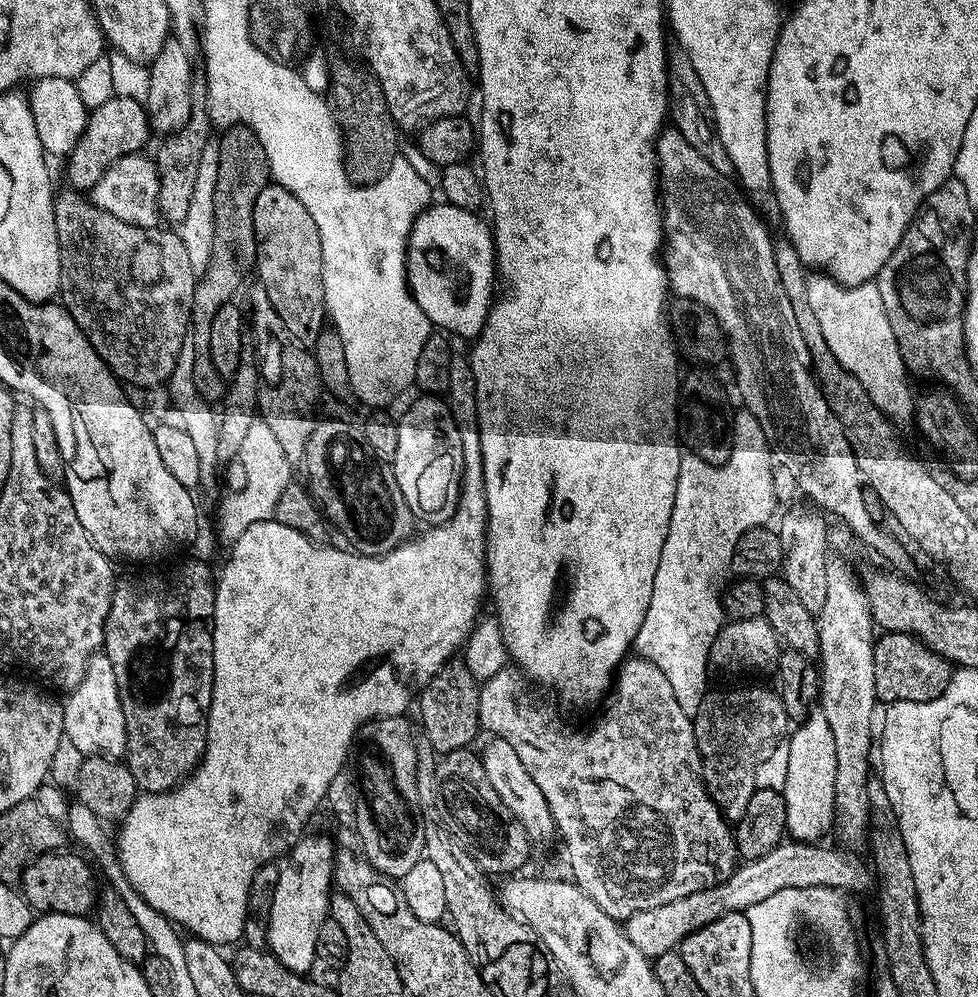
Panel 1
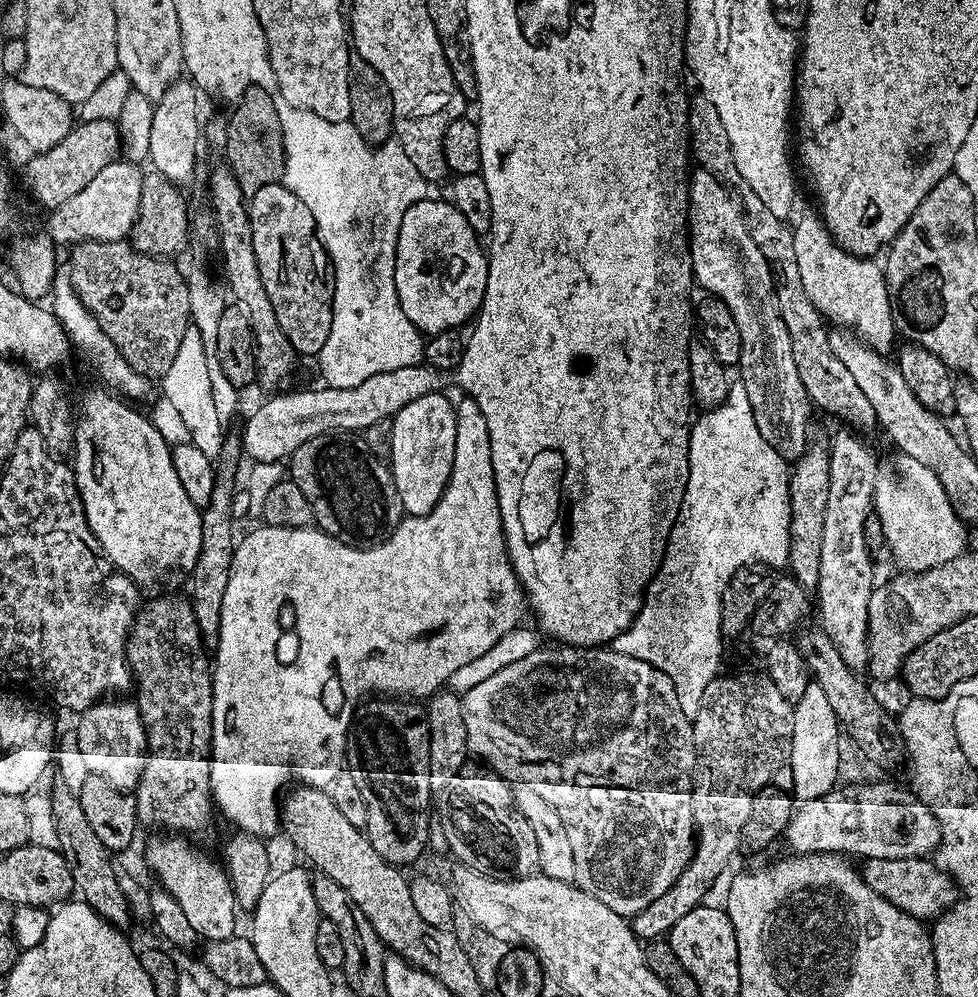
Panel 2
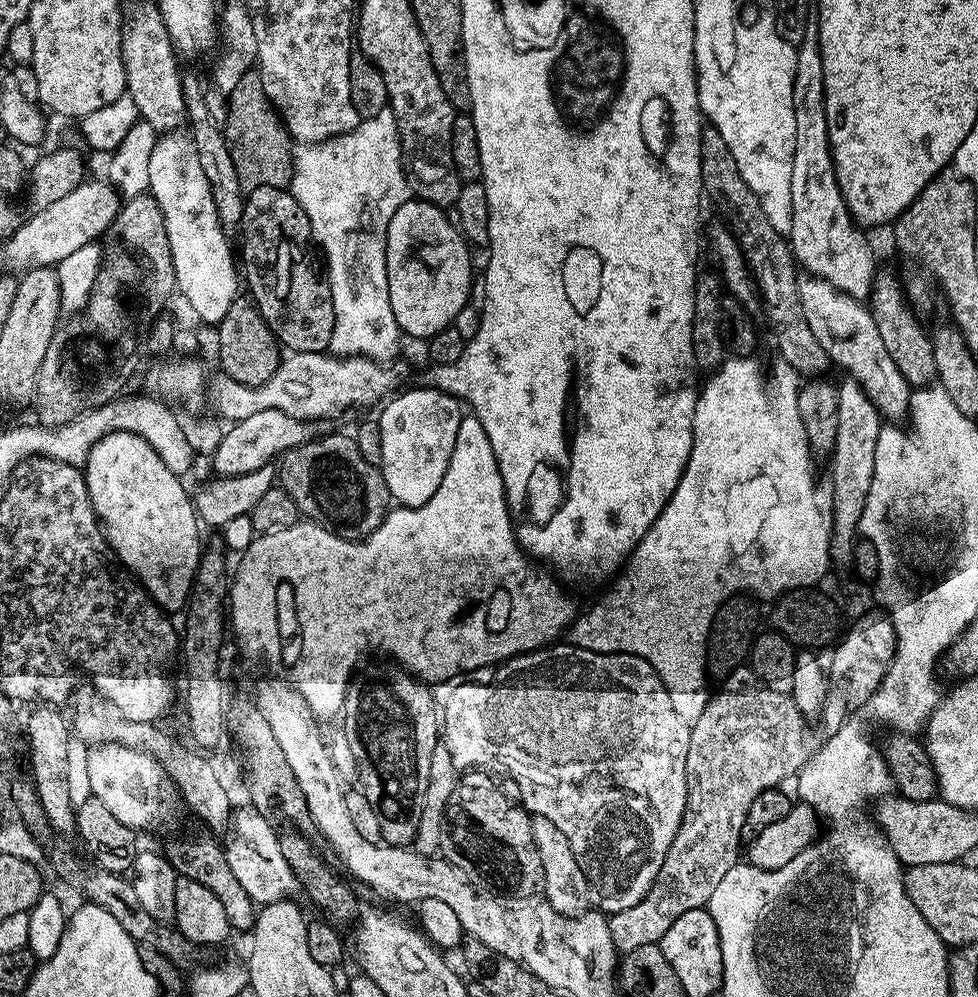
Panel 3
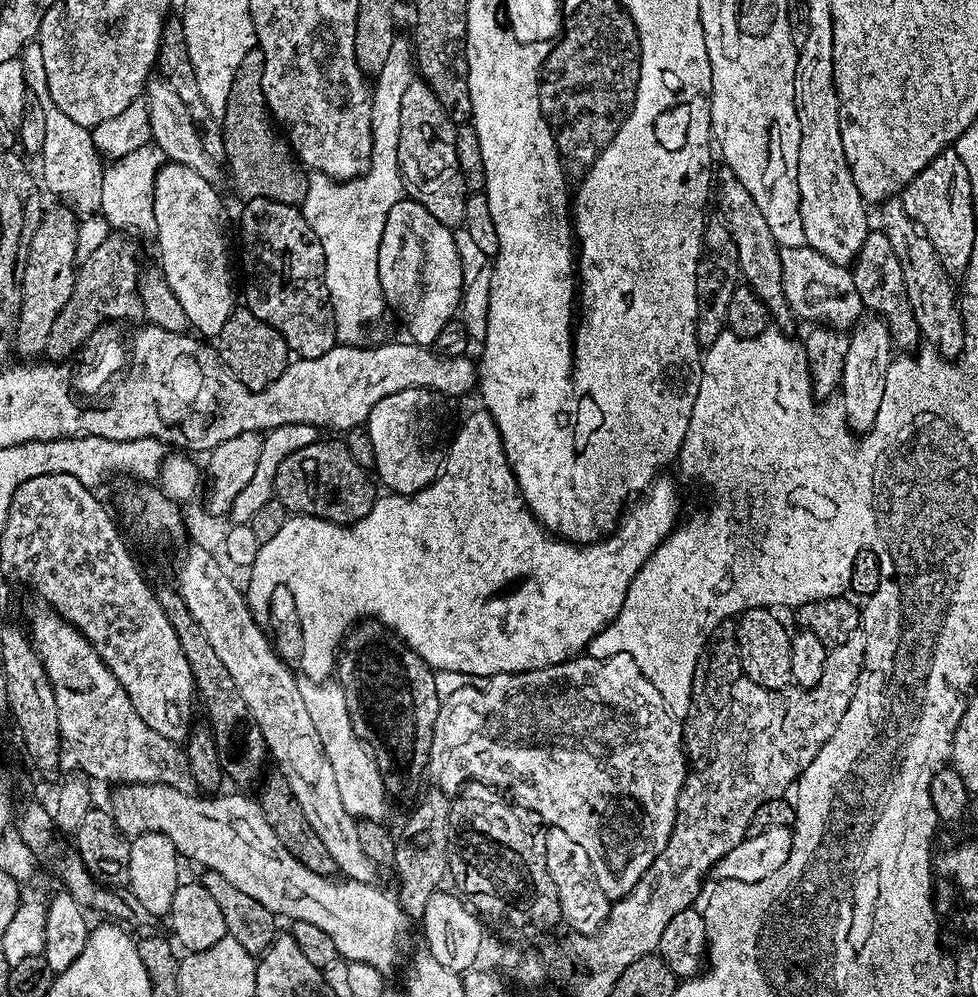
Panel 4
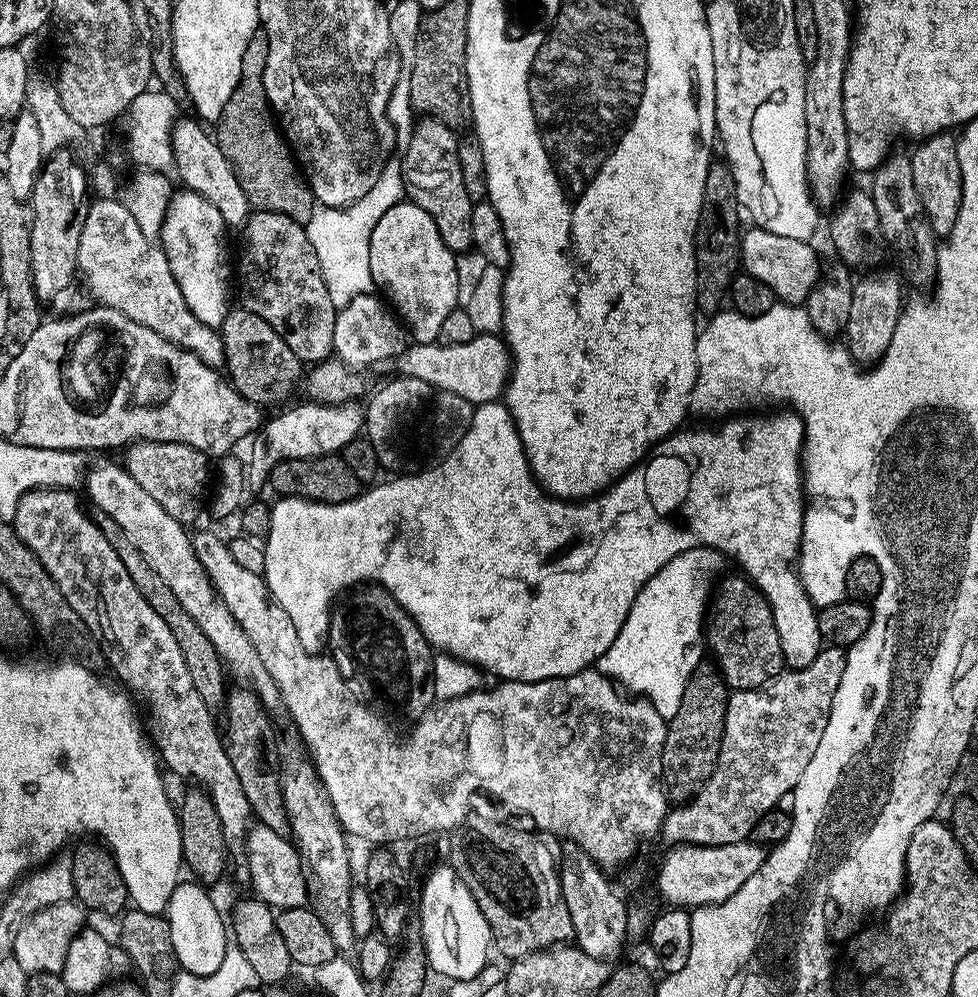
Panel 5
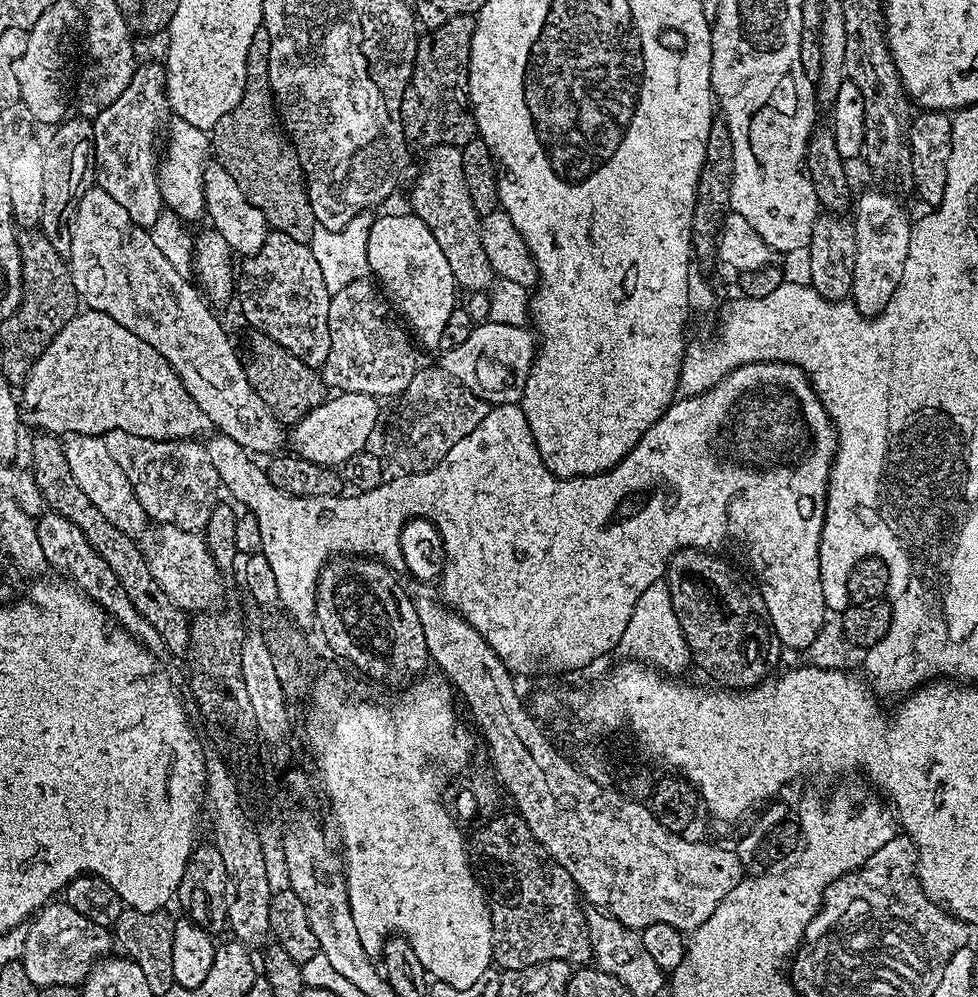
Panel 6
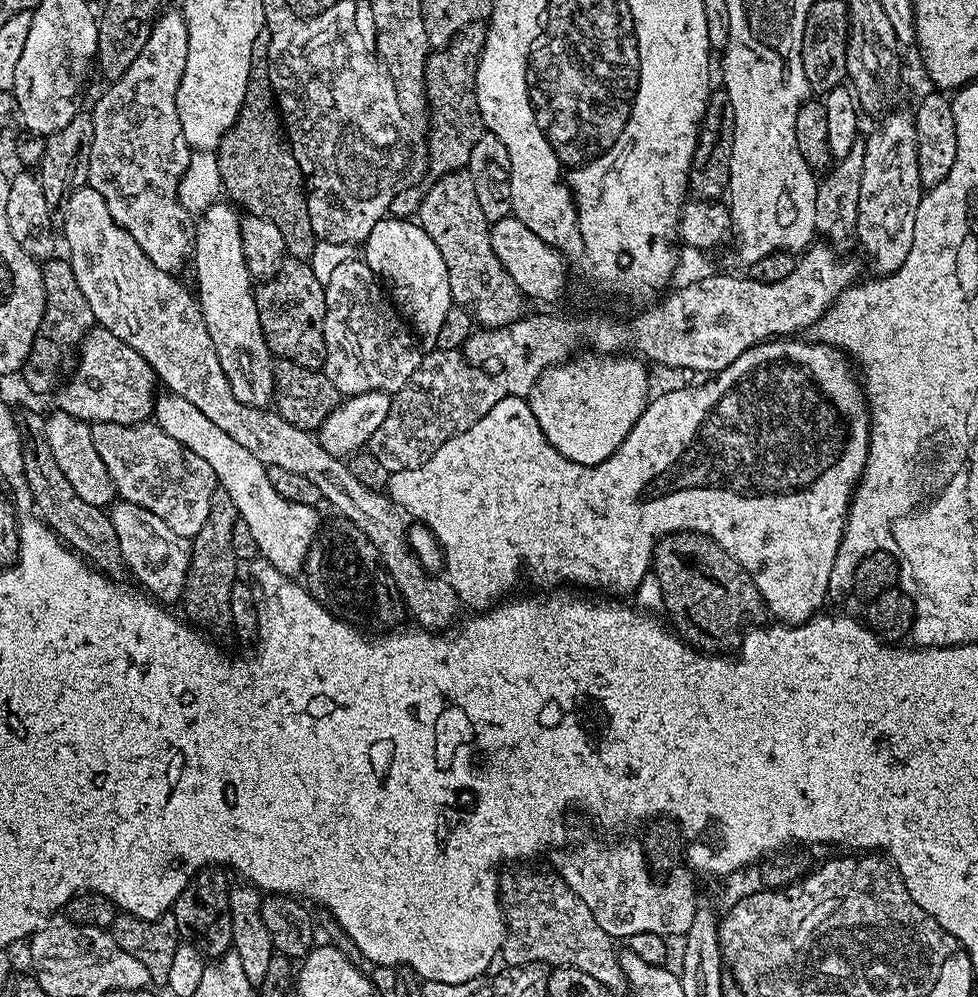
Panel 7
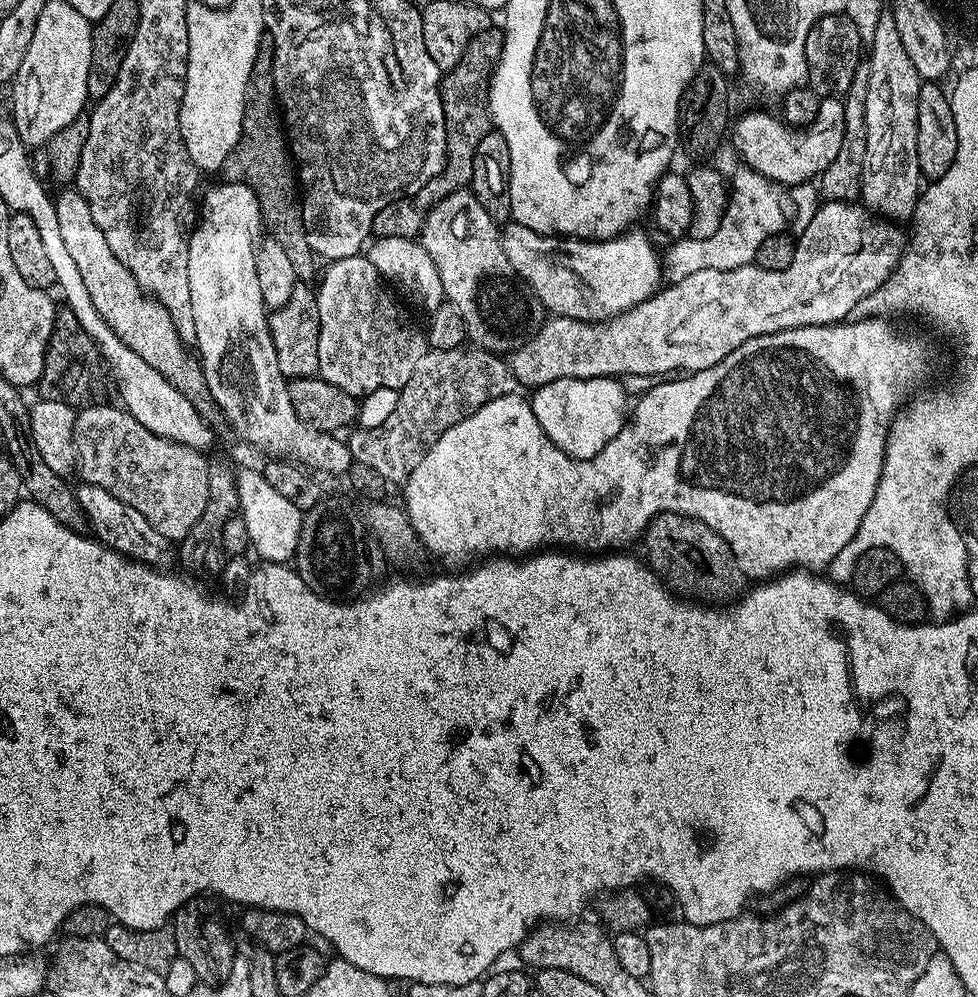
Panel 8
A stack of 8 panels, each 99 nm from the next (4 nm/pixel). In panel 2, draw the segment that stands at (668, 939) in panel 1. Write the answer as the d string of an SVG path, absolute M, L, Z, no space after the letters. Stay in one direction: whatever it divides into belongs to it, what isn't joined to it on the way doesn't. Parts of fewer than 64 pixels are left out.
M870 858L864 860L862 866L866 886L870 886L870 890L874 890L874 894L878 894L885 905L898 906L907 916L915 916L921 922L935 921L958 899L958 889L952 877L940 871L931 859Z

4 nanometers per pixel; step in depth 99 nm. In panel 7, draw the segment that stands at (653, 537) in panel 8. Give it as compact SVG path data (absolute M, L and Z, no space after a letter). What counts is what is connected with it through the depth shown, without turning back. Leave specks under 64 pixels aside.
M672 532L660 537L652 552L651 571L655 575L657 586L662 590L663 611L668 612L672 619L671 627L685 644L690 644L697 650L708 654L728 650L732 639L734 644L741 633L763 621L760 619L766 616L764 599L758 586L754 586L748 571L737 560L730 558L730 554L726 554L726 550L722 550L722 546L718 546L718 542L714 542L711 536L703 536L697 532Z

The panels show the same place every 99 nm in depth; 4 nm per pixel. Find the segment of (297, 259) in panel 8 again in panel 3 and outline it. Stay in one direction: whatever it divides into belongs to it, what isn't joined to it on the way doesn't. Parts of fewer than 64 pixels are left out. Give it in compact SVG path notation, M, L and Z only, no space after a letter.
M249 70L238 78L238 86L226 94L228 117L222 121L224 141L230 150L230 158L234 158L234 170L238 170L238 182L242 182L244 193L254 191L258 186L274 186L287 189L292 183L292 158L294 155L294 141L288 134L280 113L272 107L270 98L262 86L259 71Z

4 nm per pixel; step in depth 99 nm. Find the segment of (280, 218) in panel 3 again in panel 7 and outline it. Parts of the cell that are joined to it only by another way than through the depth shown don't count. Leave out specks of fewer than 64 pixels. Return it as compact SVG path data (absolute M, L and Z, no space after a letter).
M295 258L285 259L276 275L271 280L257 283L254 291L258 318L262 322L262 334L273 357L298 362L298 366L323 369L326 354L326 294L324 285L318 282L311 263Z

